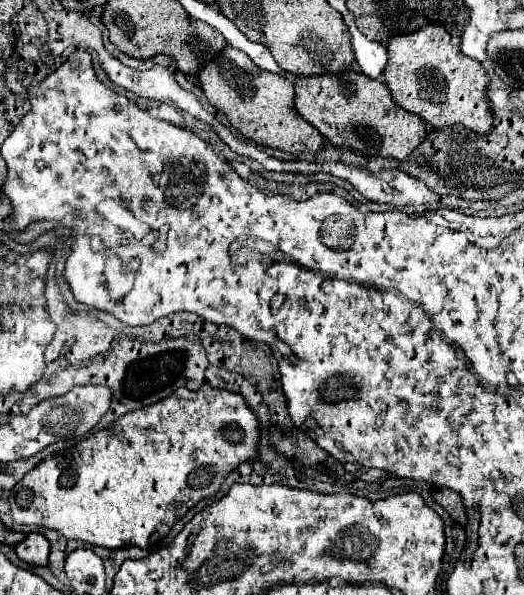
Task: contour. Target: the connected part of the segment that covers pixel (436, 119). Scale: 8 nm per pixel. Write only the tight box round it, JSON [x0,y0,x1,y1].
[382,24,494,136]

